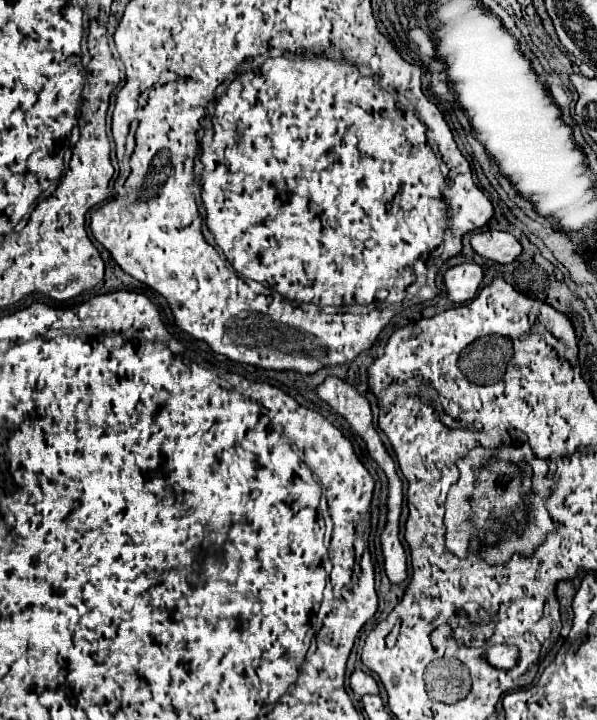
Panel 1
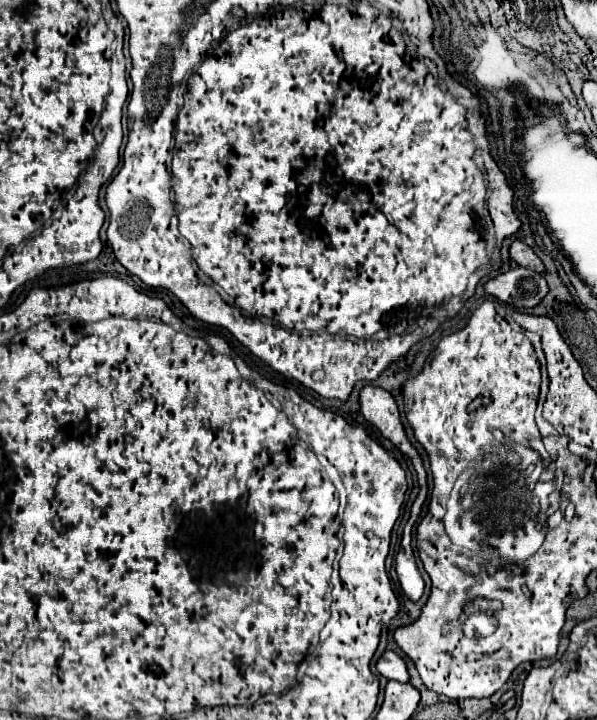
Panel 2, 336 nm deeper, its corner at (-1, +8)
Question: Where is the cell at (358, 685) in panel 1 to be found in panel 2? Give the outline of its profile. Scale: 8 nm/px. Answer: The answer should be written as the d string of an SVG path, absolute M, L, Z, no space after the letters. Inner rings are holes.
M387 650L379 662L377 662L377 670L389 678L389 680L397 680L397 682L409 682L409 672L407 672L407 664L405 660L395 654L393 650Z

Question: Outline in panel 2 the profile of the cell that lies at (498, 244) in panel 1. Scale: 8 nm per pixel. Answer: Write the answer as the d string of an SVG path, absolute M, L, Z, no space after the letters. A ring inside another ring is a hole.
M515 240L515 242L511 244L511 248L509 248L509 254L511 254L511 258L513 258L519 266L529 268L529 270L535 270L535 272L539 272L539 274L545 274L543 262L539 260L539 256L537 256L525 242Z

